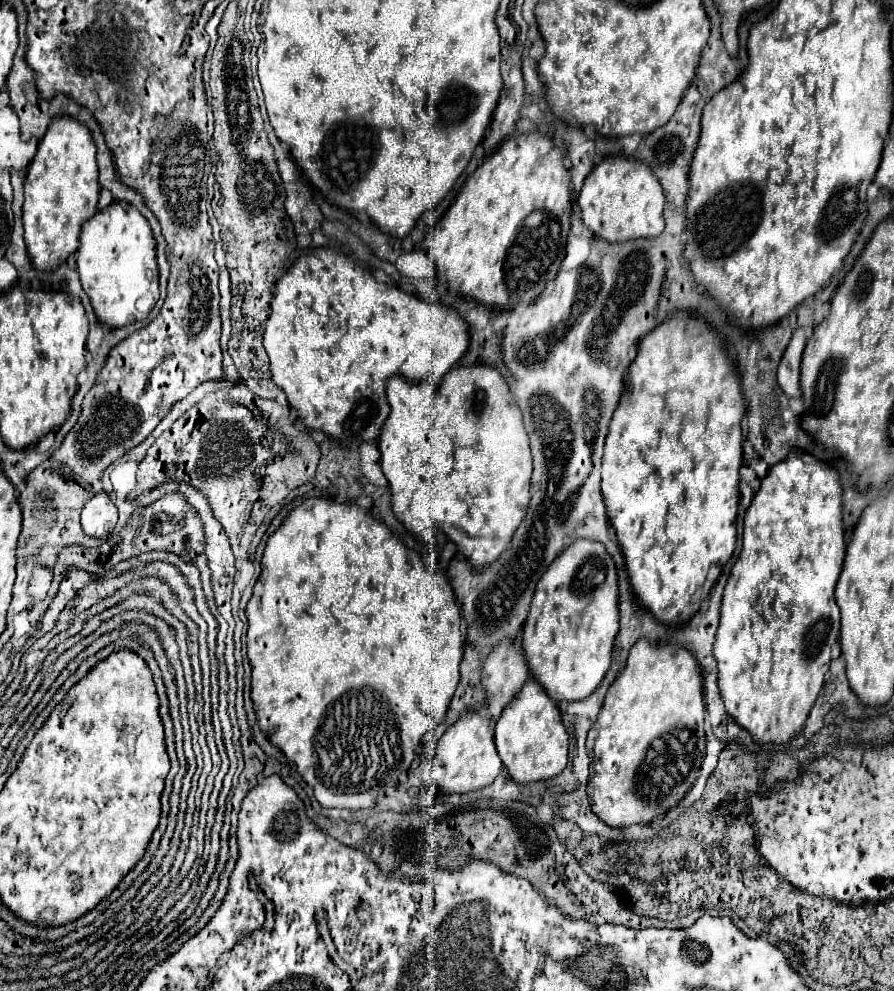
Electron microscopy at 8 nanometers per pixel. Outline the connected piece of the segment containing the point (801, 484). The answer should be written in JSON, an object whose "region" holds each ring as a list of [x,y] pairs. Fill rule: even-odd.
{"region":[[[798,452],[796,456],[782,460],[782,464],[774,464],[770,472],[766,474],[766,478],[762,480],[762,486],[756,492],[750,508],[746,510],[744,546],[736,564],[732,566],[732,572],[724,588],[722,614],[720,614],[720,624],[718,624],[716,642],[714,642],[714,658],[718,662],[718,688],[726,706],[726,712],[738,722],[738,726],[750,732],[756,744],[786,744],[794,736],[798,736],[804,730],[806,718],[824,686],[824,674],[830,668],[830,650],[832,650],[832,644],[838,640],[838,632],[840,632],[840,610],[834,600],[834,586],[842,572],[844,550],[846,546],[844,546],[844,524],[842,524],[842,488],[840,488],[838,472],[826,462],[820,462],[810,454],[802,454],[802,462],[798,462]]]}

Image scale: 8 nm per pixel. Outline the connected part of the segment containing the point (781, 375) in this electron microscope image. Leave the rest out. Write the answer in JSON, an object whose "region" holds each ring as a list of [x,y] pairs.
{"region":[[[798,328],[782,356],[782,362],[778,366],[778,384],[780,388],[790,396],[790,398],[800,398],[800,362],[802,362],[802,352],[808,340],[806,328]]]}

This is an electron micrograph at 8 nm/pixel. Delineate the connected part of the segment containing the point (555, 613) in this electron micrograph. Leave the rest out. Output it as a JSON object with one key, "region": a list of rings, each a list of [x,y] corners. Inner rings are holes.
{"region":[[[576,540],[568,546],[544,572],[540,578],[530,614],[524,624],[522,648],[528,668],[534,680],[552,696],[556,702],[578,702],[588,698],[602,682],[606,670],[610,668],[610,656],[614,638],[618,632],[618,578],[612,556],[606,548],[594,540]]]}

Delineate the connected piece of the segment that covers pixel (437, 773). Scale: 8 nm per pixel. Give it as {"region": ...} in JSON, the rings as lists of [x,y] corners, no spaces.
{"region":[[[464,712],[460,720],[446,730],[438,742],[434,758],[434,784],[444,794],[466,794],[490,786],[502,770],[502,760],[494,746],[494,732],[490,730],[490,718],[482,712]]]}

